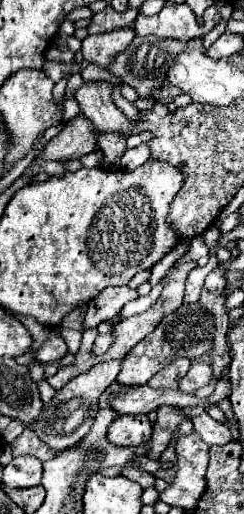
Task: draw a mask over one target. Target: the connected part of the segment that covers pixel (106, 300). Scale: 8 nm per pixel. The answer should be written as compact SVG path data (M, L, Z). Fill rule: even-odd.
M128 286L102 290L102 294L98 294L98 298L94 298L94 302L88 304L86 318L84 318L84 328L98 326L102 320L114 318L120 312L120 308L134 298L138 298L138 292L128 288Z

